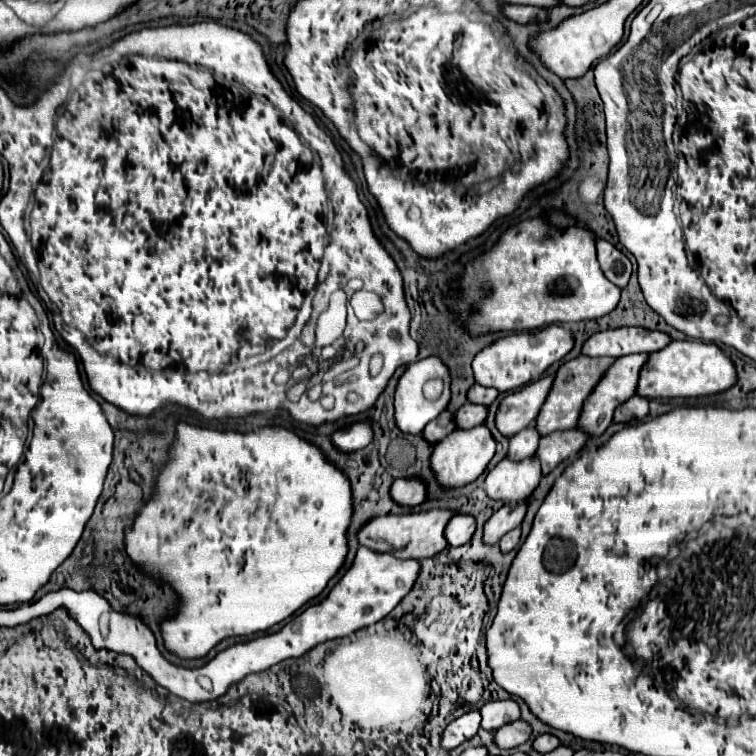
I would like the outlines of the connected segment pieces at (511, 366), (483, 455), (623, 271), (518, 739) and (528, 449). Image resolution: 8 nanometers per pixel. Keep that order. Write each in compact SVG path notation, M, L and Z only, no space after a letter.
M551 324L535 332L515 332L497 338L493 344L485 346L473 360L473 374L477 384L481 386L493 386L499 392L515 390L523 384L529 384L537 380L551 364L559 362L563 356L571 352L575 344L573 332L565 330L563 326Z
M479 424L477 428L469 428L469 430L457 428L457 432L451 432L451 436L435 444L431 454L431 468L437 474L437 480L443 488L465 486L483 474L483 470L487 468L489 460L495 454L495 446L497 442L485 424Z
M597 240L597 258L607 280L611 280L619 288L625 288L631 276L629 258L621 250L617 250L611 242L605 240Z
M517 720L517 722L511 722L511 724L505 724L503 728L497 730L495 734L495 742L499 748L515 748L523 742L527 742L531 738L531 728L529 724L525 724L525 720Z
M529 426L529 428L517 432L517 434L511 436L511 440L509 440L507 458L511 458L511 460L523 460L523 458L533 456L533 454L537 452L539 438L541 438L541 434L537 432L535 426Z

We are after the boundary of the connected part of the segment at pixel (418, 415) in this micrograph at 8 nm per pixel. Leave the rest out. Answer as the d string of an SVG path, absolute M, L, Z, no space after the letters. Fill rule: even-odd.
M435 356L417 360L417 362L407 366L407 370L403 372L403 376L397 382L397 390L395 390L395 422L397 422L399 430L405 432L405 434L421 434L423 428L447 408L449 400L451 400L449 368L445 368L445 364L441 364L441 360L437 360ZM433 378L441 378L445 382L445 390L437 400L427 400L425 394L423 394L423 386L425 386L425 382L429 382Z

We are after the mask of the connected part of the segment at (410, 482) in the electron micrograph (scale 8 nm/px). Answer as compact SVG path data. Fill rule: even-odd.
M397 478L391 488L393 500L401 506L417 506L427 498L427 484L423 480L413 478Z

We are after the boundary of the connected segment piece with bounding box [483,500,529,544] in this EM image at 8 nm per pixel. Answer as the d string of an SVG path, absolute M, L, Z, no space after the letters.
M521 500L517 504L503 504L497 512L493 512L489 522L485 524L483 542L497 544L503 534L507 534L509 530L521 526L521 522L523 522L523 518L527 514L527 504L529 504L527 500Z

